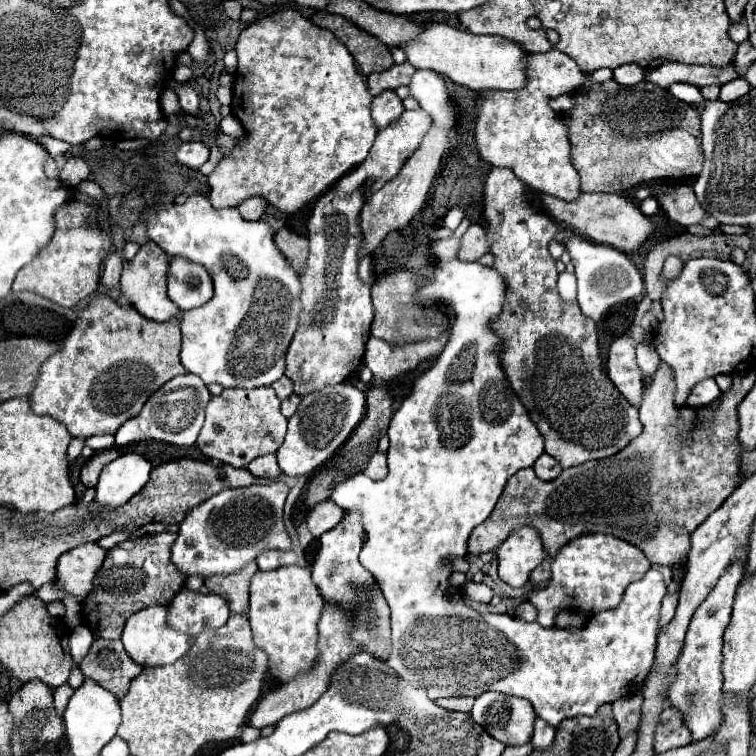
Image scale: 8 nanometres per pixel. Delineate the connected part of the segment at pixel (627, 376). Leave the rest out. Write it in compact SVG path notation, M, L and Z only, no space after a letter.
M636 325L610 345L606 361L608 377L622 391L622 395L636 407L642 403L644 391L644 381L636 365L636 347L644 343L644 337L646 331Z

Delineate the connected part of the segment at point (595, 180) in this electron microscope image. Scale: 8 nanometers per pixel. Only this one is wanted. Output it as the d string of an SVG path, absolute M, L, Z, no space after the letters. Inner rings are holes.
M586 73L584 83L574 91L574 107L562 113L562 121L568 127L568 139L572 145L572 165L580 175L580 189L584 193L598 193L598 191L620 191L634 187L642 181L652 179L682 179L682 177L696 177L702 169L701 131L698 117L702 113L700 105L688 105L678 101L670 91L656 87L648 81L640 81L638 85L624 87L614 79L604 83L594 83L592 77Z

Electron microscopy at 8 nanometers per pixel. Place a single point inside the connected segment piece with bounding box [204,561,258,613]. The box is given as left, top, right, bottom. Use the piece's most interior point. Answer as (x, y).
(234, 587)

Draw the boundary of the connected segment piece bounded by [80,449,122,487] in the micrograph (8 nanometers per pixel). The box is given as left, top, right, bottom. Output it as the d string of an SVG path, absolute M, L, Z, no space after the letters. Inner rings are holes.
M106 449L106 451L96 453L96 455L82 467L82 473L80 473L82 483L84 483L86 487L96 487L100 471L102 471L110 461L114 461L118 455L122 455L122 453L116 451L116 449Z

